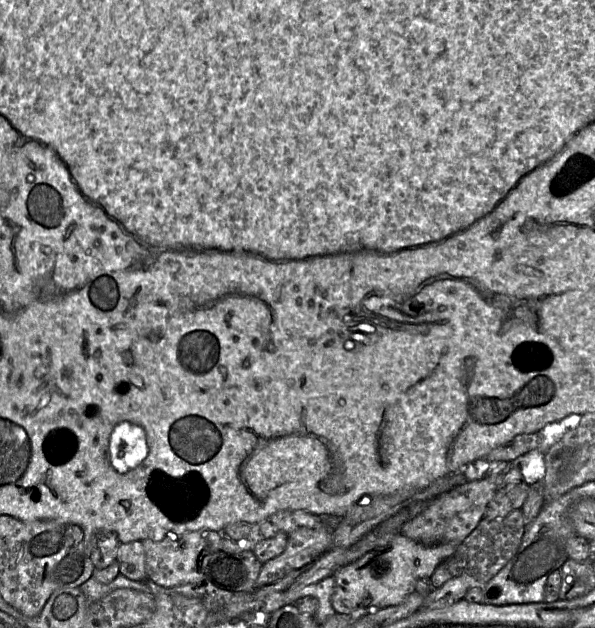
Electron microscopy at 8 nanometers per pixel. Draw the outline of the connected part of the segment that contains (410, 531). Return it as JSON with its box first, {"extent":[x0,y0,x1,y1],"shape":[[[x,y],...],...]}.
{"extent":[400,472,497,546],"shape":[[[492,472],[481,479],[457,486],[430,501],[424,511],[404,524],[400,533],[426,546],[445,543],[458,545],[466,539],[484,518],[486,506],[497,489]]]}

